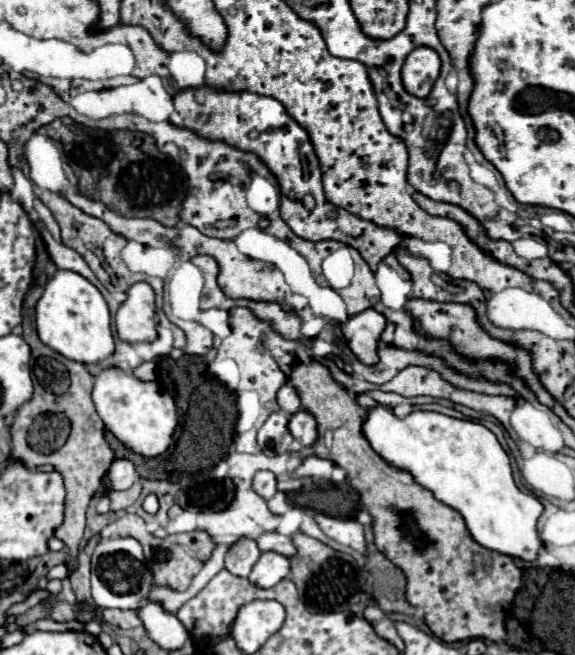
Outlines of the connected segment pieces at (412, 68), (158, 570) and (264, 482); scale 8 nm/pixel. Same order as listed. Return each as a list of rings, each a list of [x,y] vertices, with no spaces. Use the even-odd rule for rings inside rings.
[[[431,47],[413,49],[407,55],[405,65],[401,69],[405,89],[411,95],[427,97],[431,93],[435,79],[439,77],[439,69],[441,69],[441,59],[435,49],[431,49]]]
[[[127,515],[123,519],[117,519],[113,523],[109,523],[103,531],[101,531],[101,537],[103,539],[109,539],[109,537],[133,537],[137,539],[141,545],[143,545],[143,551],[145,551],[145,557],[147,557],[147,563],[155,575],[155,585],[165,585],[165,587],[171,587],[175,591],[185,591],[193,577],[199,573],[199,569],[205,565],[205,561],[211,557],[211,551],[215,547],[213,539],[205,533],[205,531],[193,531],[193,533],[177,533],[177,535],[169,535],[165,539],[157,539],[155,535],[151,535],[147,529],[145,529],[145,521],[141,517],[135,517],[135,515]]]
[[[259,471],[253,479],[253,489],[267,501],[277,493],[277,479],[271,471]]]

